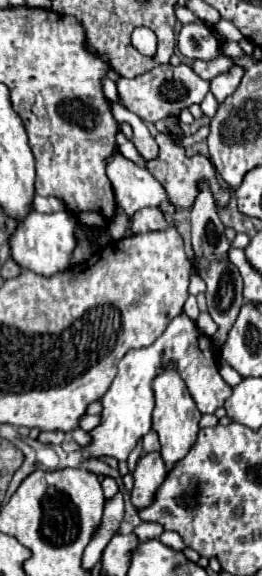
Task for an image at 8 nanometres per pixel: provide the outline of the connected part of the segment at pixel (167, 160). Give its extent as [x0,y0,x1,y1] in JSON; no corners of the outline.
[145,134,229,208]

